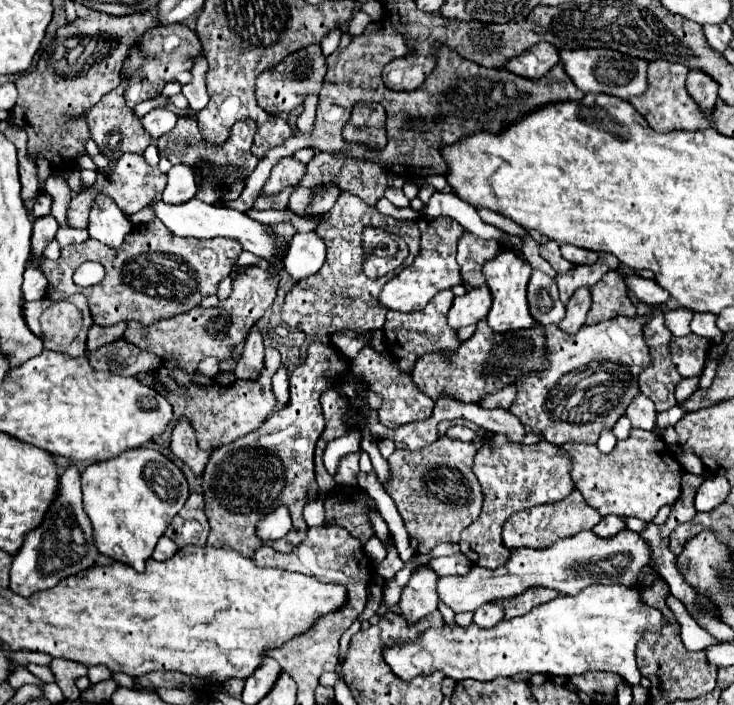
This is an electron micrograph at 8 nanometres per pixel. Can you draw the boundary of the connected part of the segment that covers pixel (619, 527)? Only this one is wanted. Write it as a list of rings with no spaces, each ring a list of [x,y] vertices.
[[[604,516],[594,528],[592,532],[600,538],[612,538],[616,534],[620,534],[622,530],[626,530],[626,524],[624,524],[624,518],[618,518],[618,516]]]

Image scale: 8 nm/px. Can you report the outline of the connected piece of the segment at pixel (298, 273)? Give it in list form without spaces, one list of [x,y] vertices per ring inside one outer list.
[[[306,232],[306,234],[294,234],[288,256],[284,260],[286,272],[294,278],[294,282],[312,276],[322,268],[326,258],[326,244],[316,232]]]

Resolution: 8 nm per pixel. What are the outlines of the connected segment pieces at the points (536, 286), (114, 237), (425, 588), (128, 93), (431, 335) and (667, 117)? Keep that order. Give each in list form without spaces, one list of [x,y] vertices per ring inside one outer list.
[[[532,272],[528,282],[530,314],[540,324],[558,324],[564,316],[564,304],[558,298],[558,288],[552,276],[544,272]]]
[[[96,196],[96,202],[90,208],[90,222],[88,232],[90,238],[100,240],[106,246],[120,246],[122,238],[132,230],[130,220],[118,210],[118,206],[106,198]]]
[[[418,568],[412,572],[408,584],[402,588],[400,596],[400,612],[408,618],[408,622],[418,622],[426,614],[434,612],[438,606],[438,592],[436,592],[438,574],[432,568]]]
[[[166,24],[166,26],[158,26],[154,30],[146,30],[138,48],[144,54],[146,60],[136,70],[136,74],[130,76],[130,82],[124,90],[124,98],[126,98],[130,108],[134,108],[136,104],[140,104],[148,98],[154,98],[166,82],[176,78],[176,74],[180,74],[184,70],[190,70],[194,58],[202,52],[202,44],[200,44],[198,36],[184,24]]]
[[[442,290],[438,292],[424,310],[420,312],[388,312],[386,314],[386,324],[384,324],[384,346],[386,350],[392,354],[392,358],[396,360],[398,368],[402,370],[402,374],[410,374],[414,368],[414,362],[424,356],[424,354],[456,354],[460,348],[460,340],[454,328],[448,326],[446,322],[446,314],[452,306],[454,294],[450,290]]]
[[[652,60],[648,62],[648,88],[642,96],[632,96],[628,102],[640,112],[648,126],[656,132],[670,132],[670,130],[704,130],[712,126],[712,120],[708,116],[702,116],[702,110],[698,110],[698,104],[690,98],[686,92],[686,66],[666,62],[666,60]]]

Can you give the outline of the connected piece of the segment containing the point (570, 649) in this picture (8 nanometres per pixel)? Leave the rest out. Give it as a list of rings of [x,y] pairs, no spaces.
[[[592,584],[592,586],[586,586],[586,590],[582,590],[576,596],[558,596],[546,604],[536,606],[524,616],[502,620],[492,628],[480,628],[474,622],[466,628],[460,624],[444,624],[442,628],[424,630],[418,642],[414,644],[390,646],[390,648],[384,648],[382,654],[390,670],[402,680],[412,680],[416,676],[432,674],[436,670],[458,682],[466,678],[490,682],[498,676],[516,676],[520,672],[574,676],[574,674],[584,674],[590,670],[602,670],[602,672],[614,672],[622,676],[628,684],[638,686],[640,672],[638,672],[638,666],[634,664],[634,646],[646,630],[660,630],[662,626],[666,626],[666,620],[662,618],[660,610],[646,606],[638,598],[636,588]]]

